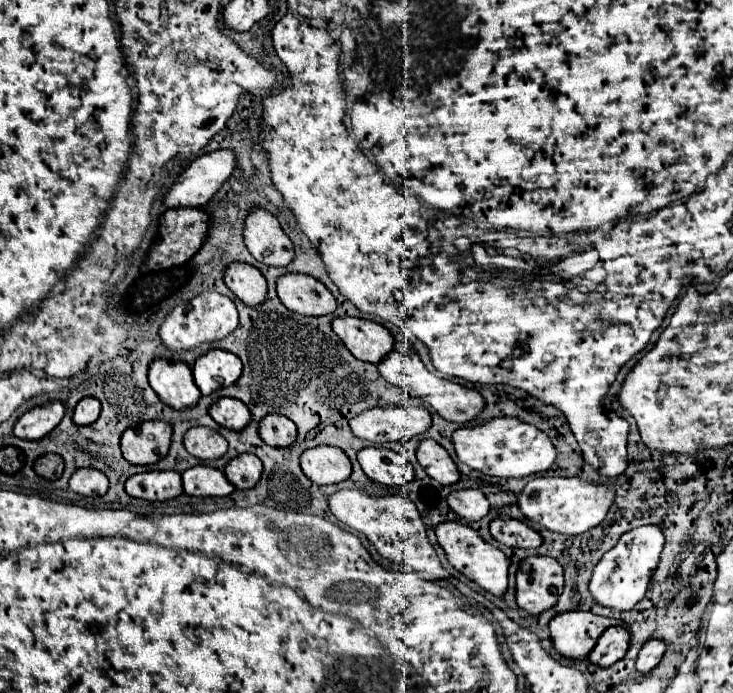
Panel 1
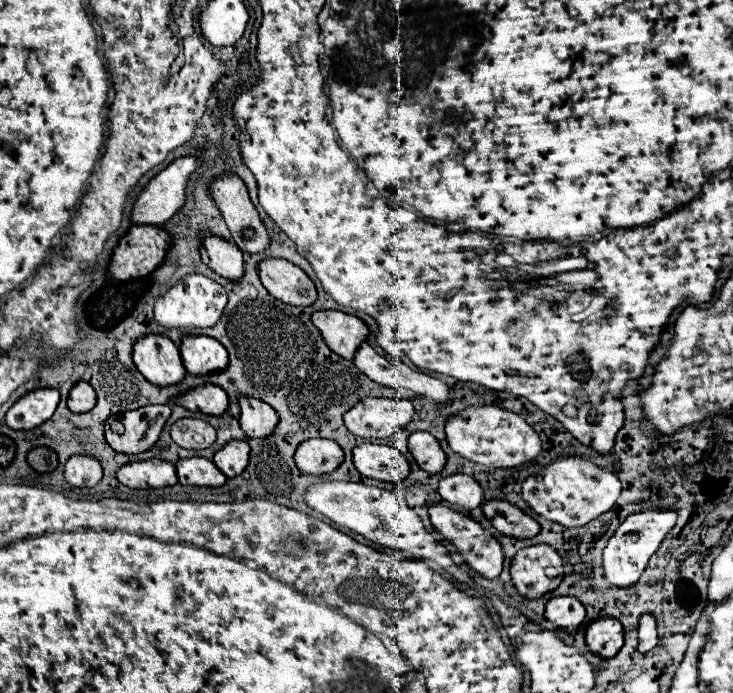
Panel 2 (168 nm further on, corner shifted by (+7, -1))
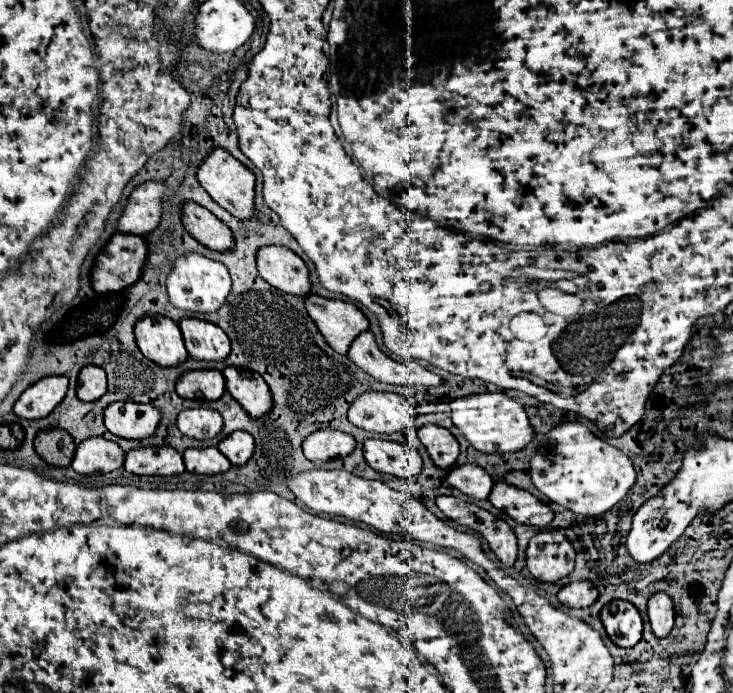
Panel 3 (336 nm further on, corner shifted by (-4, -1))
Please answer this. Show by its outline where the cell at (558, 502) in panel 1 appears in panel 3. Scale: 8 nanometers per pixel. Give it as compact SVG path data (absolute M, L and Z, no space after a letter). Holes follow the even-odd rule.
M562 422L548 432L548 446L530 458L530 476L534 486L552 502L582 516L598 516L618 504L636 480L636 470L622 450L600 440L580 422Z

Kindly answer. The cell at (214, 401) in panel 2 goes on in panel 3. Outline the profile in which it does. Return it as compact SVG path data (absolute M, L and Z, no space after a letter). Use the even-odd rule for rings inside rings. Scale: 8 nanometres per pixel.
M190 370L176 382L176 392L182 398L198 400L200 392L206 400L218 400L224 394L224 376L214 370Z

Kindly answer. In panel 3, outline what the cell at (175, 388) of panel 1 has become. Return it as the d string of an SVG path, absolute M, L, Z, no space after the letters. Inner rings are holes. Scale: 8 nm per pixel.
M148 314L140 318L134 324L134 336L142 354L160 366L176 366L188 358L178 324L166 316Z

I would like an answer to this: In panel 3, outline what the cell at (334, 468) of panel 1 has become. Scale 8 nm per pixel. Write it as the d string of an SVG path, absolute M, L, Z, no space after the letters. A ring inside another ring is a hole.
M324 428L324 430L316 430L310 436L306 436L306 440L302 442L304 448L304 456L312 462L328 462L332 458L346 458L356 446L354 436L340 432L340 430L332 430L332 428Z

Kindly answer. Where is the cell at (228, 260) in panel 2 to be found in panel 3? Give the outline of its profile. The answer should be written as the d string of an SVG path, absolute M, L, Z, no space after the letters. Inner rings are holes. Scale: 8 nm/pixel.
M188 200L184 204L182 220L184 220L184 228L200 244L204 244L212 250L218 250L218 252L230 250L234 246L230 228L226 224L222 224L212 212L208 212L206 208L200 208L200 204Z

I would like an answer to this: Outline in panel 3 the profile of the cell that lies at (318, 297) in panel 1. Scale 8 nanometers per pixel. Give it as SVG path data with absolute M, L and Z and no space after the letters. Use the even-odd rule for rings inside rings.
M262 246L256 252L256 266L258 274L274 288L296 294L308 296L310 294L310 280L308 268L298 254L294 254L286 246Z

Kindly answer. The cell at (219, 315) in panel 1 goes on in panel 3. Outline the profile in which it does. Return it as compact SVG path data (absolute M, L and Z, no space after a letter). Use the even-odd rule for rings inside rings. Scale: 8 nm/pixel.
M184 252L174 260L174 266L166 280L166 288L168 288L170 302L176 308L184 308L192 312L214 312L224 304L232 288L232 282L230 282L228 268L222 262L210 260L198 252Z

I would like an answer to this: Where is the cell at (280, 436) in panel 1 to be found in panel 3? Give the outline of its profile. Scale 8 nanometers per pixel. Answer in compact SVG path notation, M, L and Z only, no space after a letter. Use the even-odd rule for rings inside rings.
M226 366L222 374L226 378L226 390L232 394L234 400L242 404L242 408L252 418L260 418L272 408L270 390L264 384L264 380L256 376L256 372Z

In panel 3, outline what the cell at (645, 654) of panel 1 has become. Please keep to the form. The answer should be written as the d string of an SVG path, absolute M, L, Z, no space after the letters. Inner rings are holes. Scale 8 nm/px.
M656 592L650 600L648 600L648 616L650 616L650 624L652 630L658 638L664 638L670 634L672 626L674 626L674 602L668 594L664 592Z

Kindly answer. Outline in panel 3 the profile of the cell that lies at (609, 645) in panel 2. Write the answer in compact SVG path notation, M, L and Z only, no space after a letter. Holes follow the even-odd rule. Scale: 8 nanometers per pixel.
M616 600L612 606L604 606L600 614L604 628L610 636L610 640L620 648L636 646L642 638L642 616L634 608L634 604L628 604L626 600ZM610 608L618 608L612 612Z

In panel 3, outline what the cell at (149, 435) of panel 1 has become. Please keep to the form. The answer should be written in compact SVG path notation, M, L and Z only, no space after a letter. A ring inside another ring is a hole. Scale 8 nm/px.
M112 402L104 408L104 426L128 440L142 440L156 432L160 412L150 404L138 402Z

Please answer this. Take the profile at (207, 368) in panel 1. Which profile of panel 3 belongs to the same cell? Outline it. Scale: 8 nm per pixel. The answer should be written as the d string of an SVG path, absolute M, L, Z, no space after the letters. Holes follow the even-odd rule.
M182 318L178 322L186 350L196 360L224 360L230 354L230 340L224 330L212 322L198 318Z

